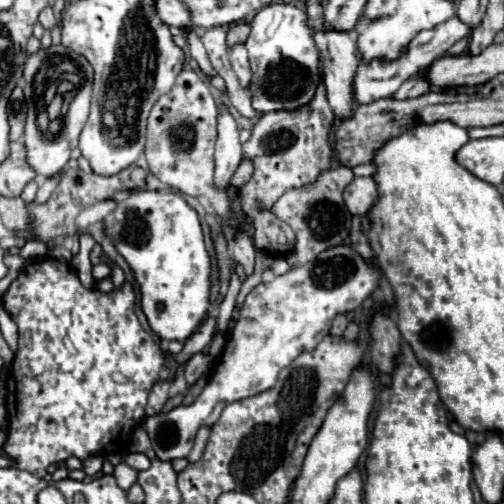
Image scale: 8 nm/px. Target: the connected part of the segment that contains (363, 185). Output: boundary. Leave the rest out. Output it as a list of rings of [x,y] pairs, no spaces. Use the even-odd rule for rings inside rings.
[[[354,178],[344,190],[344,204],[352,214],[364,216],[376,202],[376,182],[372,178]]]

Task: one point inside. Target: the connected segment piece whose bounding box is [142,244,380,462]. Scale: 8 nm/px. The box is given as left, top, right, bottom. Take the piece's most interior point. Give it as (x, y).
(281, 319)

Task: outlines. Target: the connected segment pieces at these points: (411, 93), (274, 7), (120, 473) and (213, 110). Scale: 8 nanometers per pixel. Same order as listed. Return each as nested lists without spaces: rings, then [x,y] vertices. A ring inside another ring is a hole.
[[[420,70],[418,74],[414,74],[412,78],[408,78],[400,90],[396,92],[394,98],[398,100],[404,100],[404,98],[418,98],[422,94],[428,94],[430,92],[430,80],[428,80],[428,74],[426,70]]]
[[[278,2],[264,6],[250,22],[246,50],[252,68],[248,90],[256,112],[298,110],[312,102],[320,84],[320,68],[316,46],[312,44],[312,36],[308,36],[308,28],[304,28],[304,10],[300,4]]]
[[[120,462],[120,464],[114,468],[114,478],[116,478],[116,482],[118,482],[118,486],[120,486],[122,490],[128,490],[128,488],[136,482],[138,470],[134,470],[134,468],[126,466],[124,462]]]
[[[184,68],[176,78],[174,88],[160,96],[148,118],[146,160],[150,172],[170,188],[188,196],[206,196],[220,218],[228,218],[234,226],[240,226],[238,216],[232,212],[226,192],[216,192],[212,186],[214,172],[214,144],[218,134],[218,108],[210,94],[208,82],[202,74]]]

